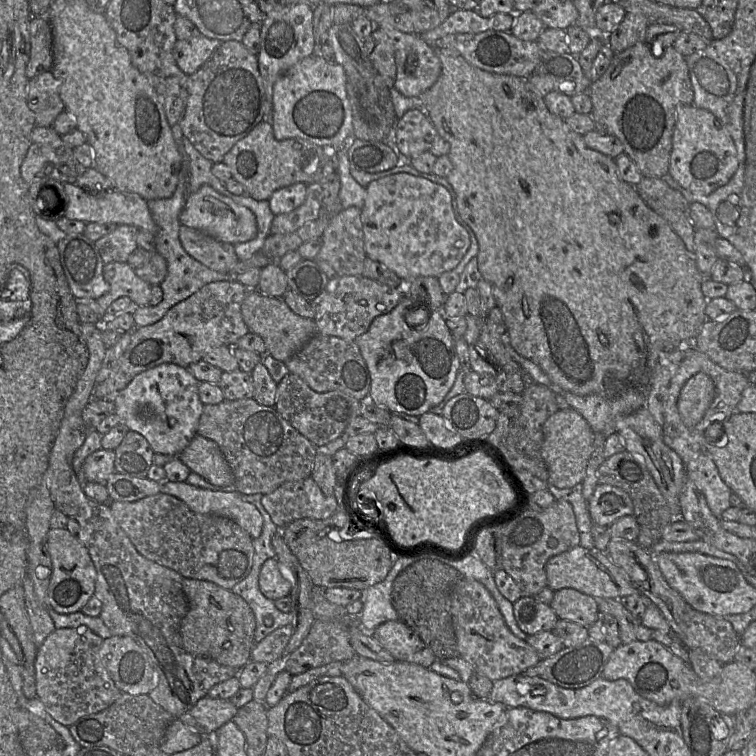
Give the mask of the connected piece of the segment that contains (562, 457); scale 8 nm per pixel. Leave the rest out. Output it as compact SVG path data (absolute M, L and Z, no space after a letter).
M572 407L560 408L544 422L541 456L548 470L548 485L572 488L582 483L591 456L593 435L588 422Z

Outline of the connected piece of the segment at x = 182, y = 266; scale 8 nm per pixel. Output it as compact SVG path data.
M183 156L179 182L174 194L169 198L148 200L148 207L157 225L155 237L156 249L167 261L167 275L159 285L163 291L163 299L156 306L140 306L132 309L136 327L152 325L161 320L165 314L177 303L187 299L203 286L214 281L236 280L237 274L220 273L212 270L190 256L183 248L179 239L179 228L182 225L179 216L186 203L186 178L189 180L189 157Z

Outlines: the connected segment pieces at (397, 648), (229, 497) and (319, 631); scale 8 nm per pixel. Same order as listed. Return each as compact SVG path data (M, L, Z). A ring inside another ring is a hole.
M401 620L386 621L373 632L373 637L396 661L404 661L429 668L437 660L433 651L419 635Z
M166 481L161 492L176 497L190 510L229 518L244 529L254 540L263 528L263 517L253 504L242 499L238 491L213 491L187 482Z
M316 619L302 644L286 656L285 671L292 676L355 655L348 628L340 622Z

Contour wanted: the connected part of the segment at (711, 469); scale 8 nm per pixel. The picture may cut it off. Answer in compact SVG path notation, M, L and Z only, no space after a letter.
M663 436L664 443L681 458L686 476L704 495L713 515L721 521L722 513L730 508L732 491L721 479L717 467L707 452L694 451L684 439Z

